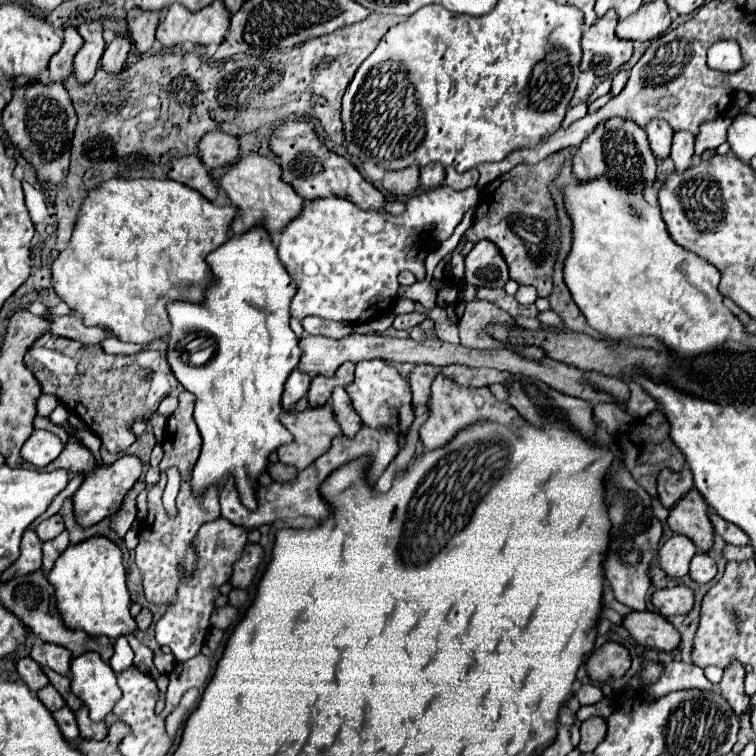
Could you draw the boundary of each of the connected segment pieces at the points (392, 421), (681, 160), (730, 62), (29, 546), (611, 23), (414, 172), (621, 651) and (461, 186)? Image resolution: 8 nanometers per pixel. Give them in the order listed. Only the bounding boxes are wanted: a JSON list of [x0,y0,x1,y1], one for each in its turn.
[[347,358,415,448],[671,132,695,172],[707,40,743,72],[1,530,41,580],[581,10,633,78],[383,164,419,196],[585,642,629,678],[445,168,479,190]]

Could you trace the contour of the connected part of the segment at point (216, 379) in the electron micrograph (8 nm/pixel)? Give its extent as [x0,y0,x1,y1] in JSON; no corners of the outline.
[167,228,301,508]

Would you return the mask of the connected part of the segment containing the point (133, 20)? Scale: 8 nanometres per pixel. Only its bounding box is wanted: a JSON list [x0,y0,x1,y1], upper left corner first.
[127,8,159,54]

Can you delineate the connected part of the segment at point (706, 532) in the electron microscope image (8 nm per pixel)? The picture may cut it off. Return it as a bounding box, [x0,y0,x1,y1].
[667,488,713,550]

